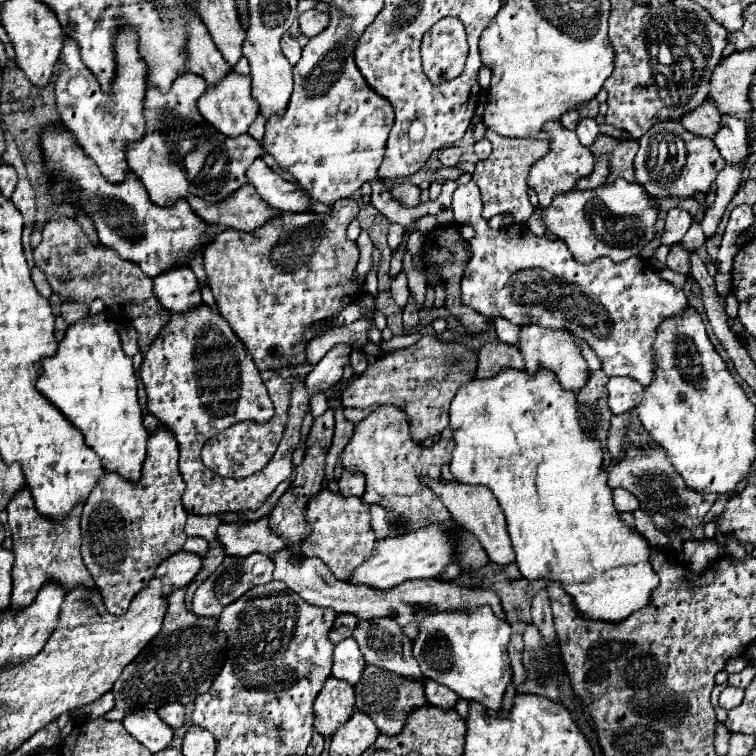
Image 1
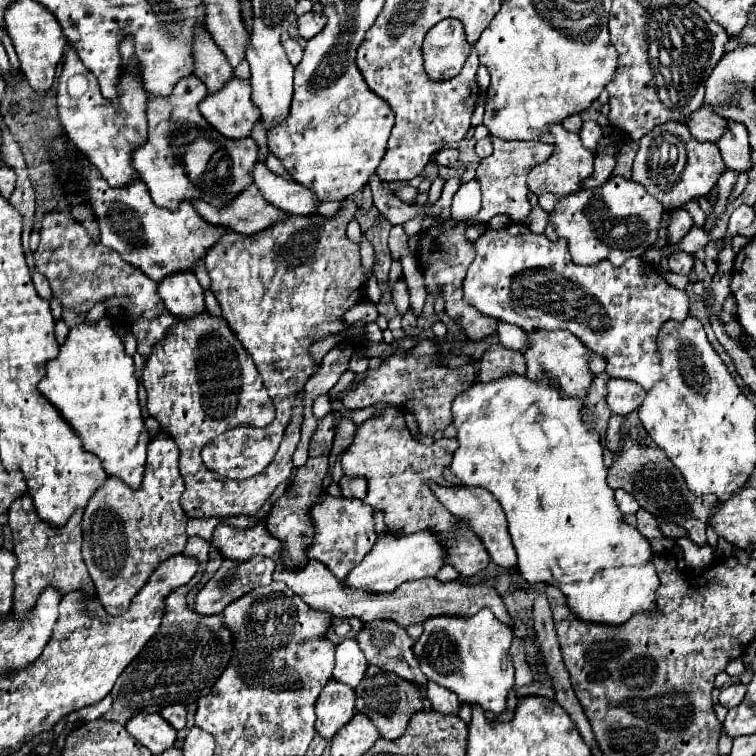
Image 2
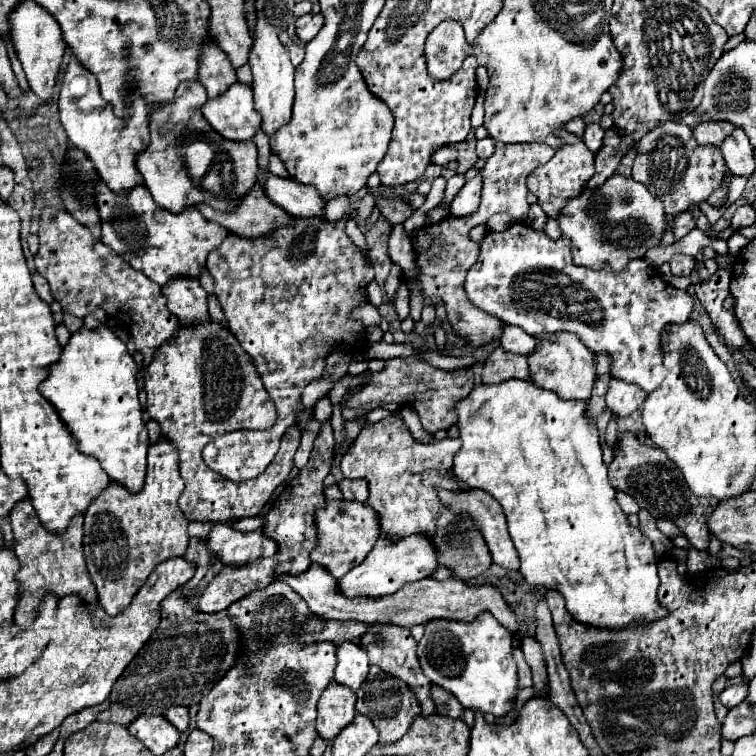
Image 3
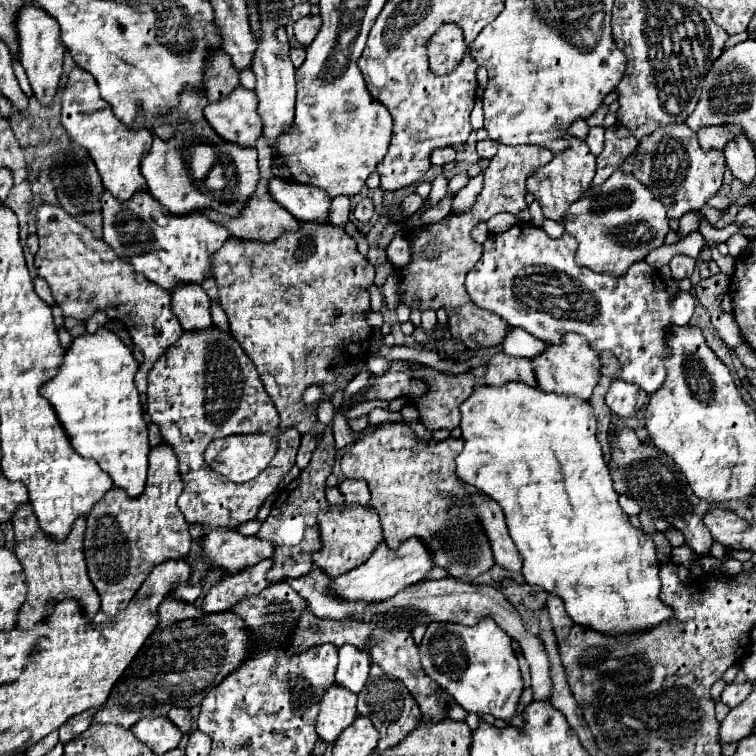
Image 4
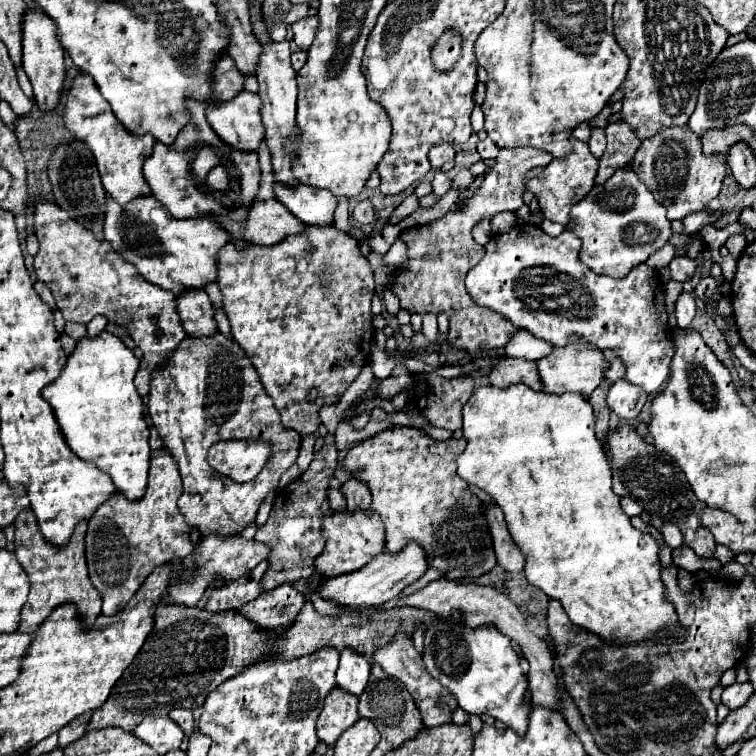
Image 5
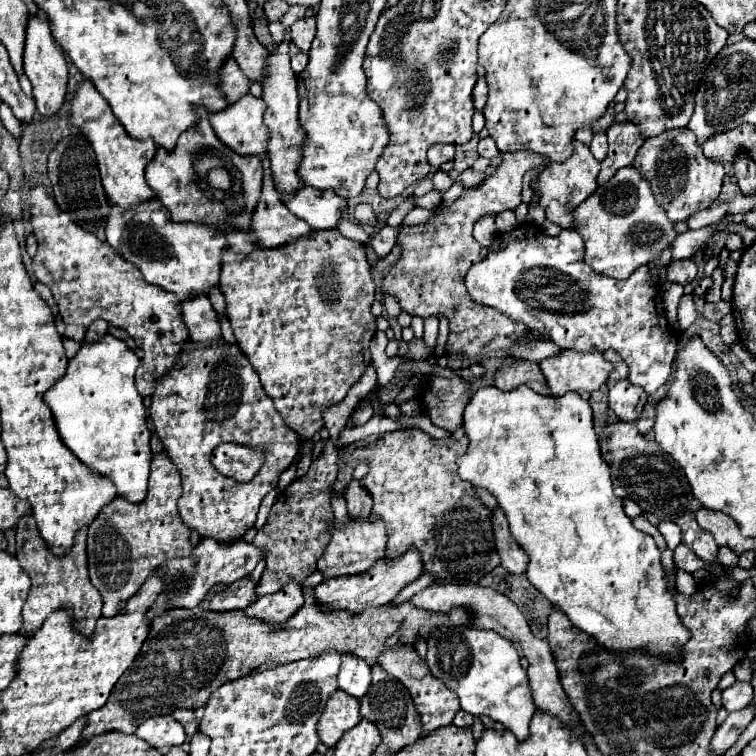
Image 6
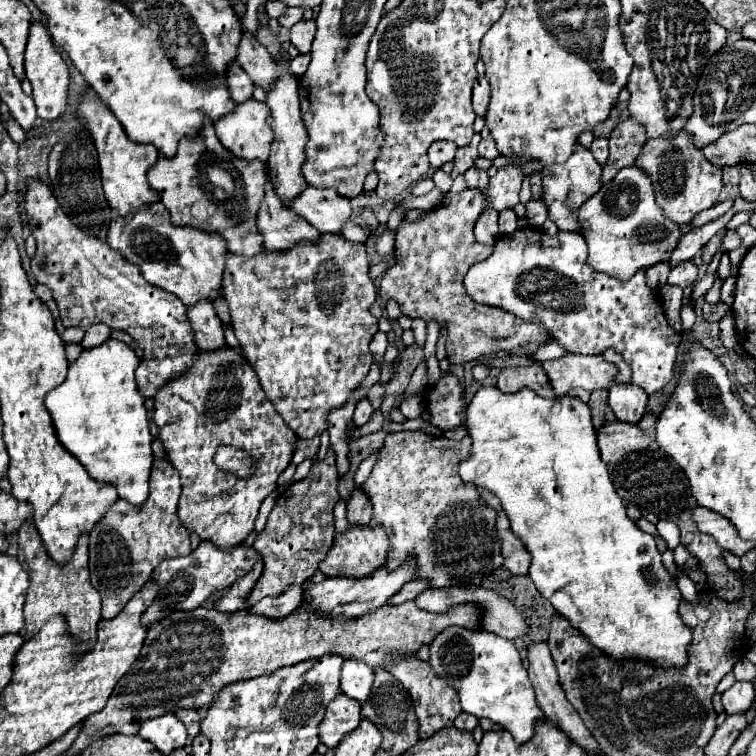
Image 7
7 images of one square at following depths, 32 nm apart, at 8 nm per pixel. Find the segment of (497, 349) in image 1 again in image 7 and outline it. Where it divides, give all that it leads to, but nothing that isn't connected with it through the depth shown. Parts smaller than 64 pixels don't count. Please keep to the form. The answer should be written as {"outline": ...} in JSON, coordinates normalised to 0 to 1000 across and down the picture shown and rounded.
{"outline":[[[693,484],[693,487],[680,487],[680,489],[664,489],[659,497],[659,513],[667,521],[680,521],[690,513],[706,516],[712,524],[720,526],[735,526],[725,497],[717,484]]]}

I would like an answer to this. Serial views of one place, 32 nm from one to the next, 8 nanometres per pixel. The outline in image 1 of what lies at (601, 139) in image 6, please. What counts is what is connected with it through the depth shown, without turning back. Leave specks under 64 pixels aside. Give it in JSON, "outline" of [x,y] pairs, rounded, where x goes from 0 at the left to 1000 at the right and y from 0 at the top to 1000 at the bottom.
{"outline":[[[770,156],[762,169],[762,177],[772,193],[783,193],[786,185],[794,180],[794,169],[783,156]]]}

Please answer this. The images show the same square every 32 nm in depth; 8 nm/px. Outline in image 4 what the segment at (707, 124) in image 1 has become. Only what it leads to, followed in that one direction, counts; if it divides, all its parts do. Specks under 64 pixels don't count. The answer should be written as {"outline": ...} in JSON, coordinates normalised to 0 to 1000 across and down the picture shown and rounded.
{"outline":[[[968,164],[937,167],[923,175],[923,185],[926,185],[926,193],[934,198],[958,198],[958,190],[963,190],[963,185],[971,185],[979,177],[987,177],[987,175],[976,167],[968,167]]]}

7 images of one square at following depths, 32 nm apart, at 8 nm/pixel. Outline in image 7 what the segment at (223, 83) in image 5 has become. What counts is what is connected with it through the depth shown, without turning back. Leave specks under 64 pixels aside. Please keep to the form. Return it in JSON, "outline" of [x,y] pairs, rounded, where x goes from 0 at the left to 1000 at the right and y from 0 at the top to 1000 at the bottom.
{"outline":[[[312,82],[304,85],[302,98],[299,98],[299,108],[302,108],[304,127],[307,127],[307,132],[312,138],[320,138],[323,132],[333,130],[333,124],[336,124],[336,108],[331,106],[331,101]]]}

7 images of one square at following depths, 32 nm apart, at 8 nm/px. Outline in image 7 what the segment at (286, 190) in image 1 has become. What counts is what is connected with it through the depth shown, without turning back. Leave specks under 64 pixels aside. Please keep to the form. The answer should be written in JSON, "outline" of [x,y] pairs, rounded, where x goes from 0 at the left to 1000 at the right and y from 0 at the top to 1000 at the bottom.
{"outline":[[[407,246],[384,272],[392,283],[405,288],[426,310],[452,310],[452,299],[463,291],[463,265],[450,259],[444,249]]]}

